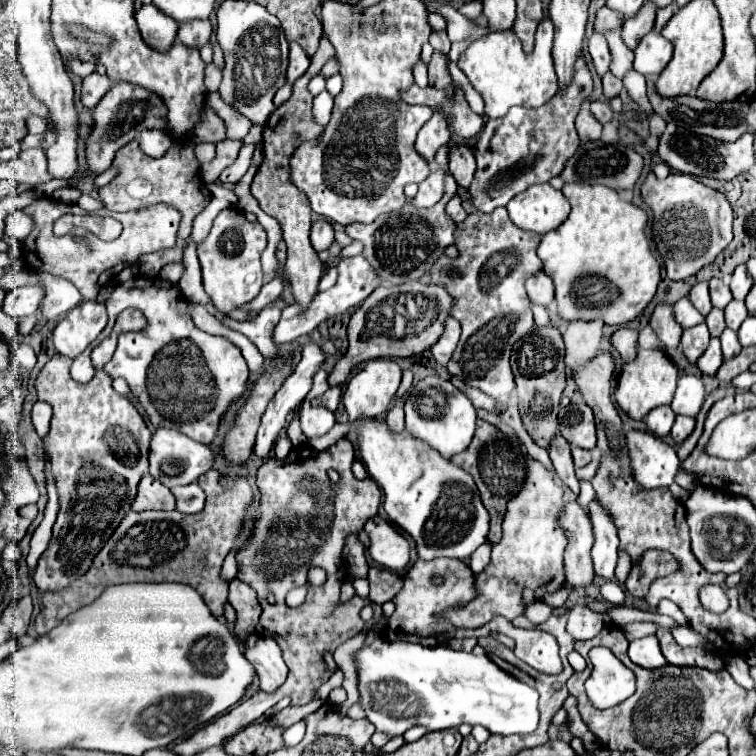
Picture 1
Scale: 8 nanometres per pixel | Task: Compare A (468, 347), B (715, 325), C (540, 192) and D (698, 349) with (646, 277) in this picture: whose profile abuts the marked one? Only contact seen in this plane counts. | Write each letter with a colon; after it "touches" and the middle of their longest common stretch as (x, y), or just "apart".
A: touches (538, 255)
B: apart
C: touches (566, 217)
D: apart

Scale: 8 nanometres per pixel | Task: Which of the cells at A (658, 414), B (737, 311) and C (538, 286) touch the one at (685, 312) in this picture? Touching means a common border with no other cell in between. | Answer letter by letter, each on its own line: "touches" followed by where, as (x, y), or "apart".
A: apart
B: apart
C: apart

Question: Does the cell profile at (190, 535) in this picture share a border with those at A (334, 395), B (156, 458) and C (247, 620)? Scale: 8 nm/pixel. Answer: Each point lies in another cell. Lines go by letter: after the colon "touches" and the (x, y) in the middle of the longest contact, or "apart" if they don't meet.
A: apart
B: touches (203, 474)
C: touches (227, 592)

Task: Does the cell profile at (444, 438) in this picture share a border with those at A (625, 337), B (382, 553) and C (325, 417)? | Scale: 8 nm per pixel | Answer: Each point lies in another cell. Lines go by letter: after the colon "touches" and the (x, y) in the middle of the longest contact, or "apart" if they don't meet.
A: apart
B: apart
C: apart

